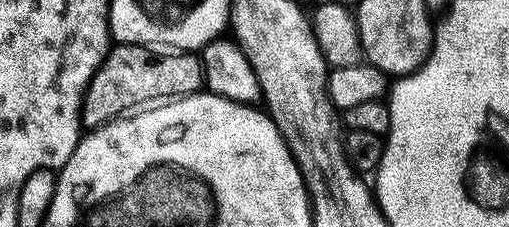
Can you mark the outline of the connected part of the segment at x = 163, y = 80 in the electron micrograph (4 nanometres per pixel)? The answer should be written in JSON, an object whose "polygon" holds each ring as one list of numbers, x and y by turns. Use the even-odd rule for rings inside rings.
{"polygon":[[114,45,85,90,85,99,81,102,81,125,86,131,96,130,126,112,162,100,188,98,202,89,204,80,201,59,196,53,154,52,148,46]]}

